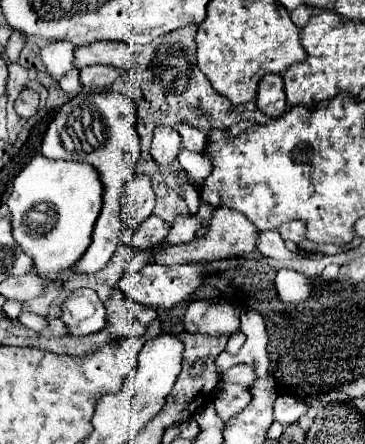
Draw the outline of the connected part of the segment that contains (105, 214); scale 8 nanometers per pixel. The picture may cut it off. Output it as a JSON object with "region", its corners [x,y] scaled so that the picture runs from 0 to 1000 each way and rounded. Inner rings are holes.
{"region":[[[225,207],[203,216],[142,270],[115,320],[115,347],[148,360],[241,365],[279,396],[285,464],[258,509],[252,550],[197,599],[197,613],[263,617],[296,595],[329,545],[329,428],[340,428],[340,410],[362,405],[373,365],[384,356],[384,306],[373,302],[367,230],[323,207]]]}

